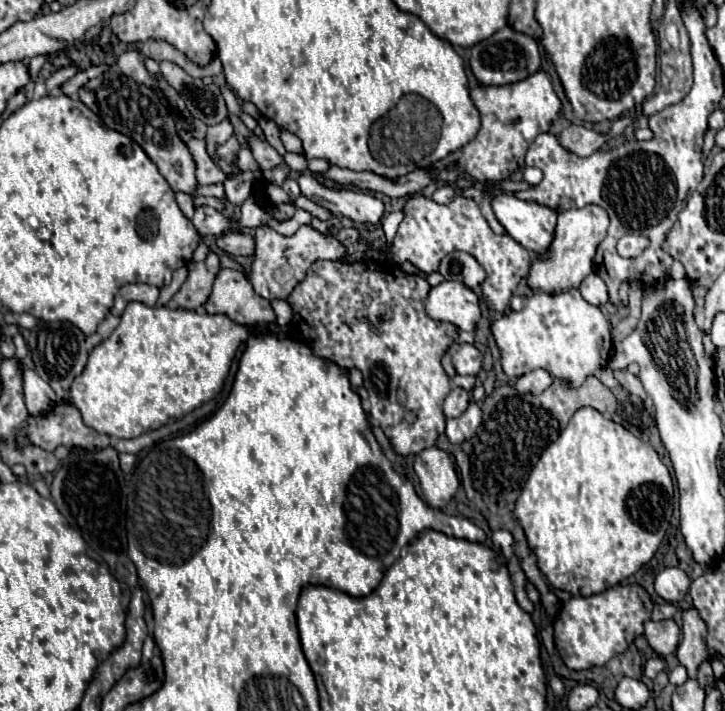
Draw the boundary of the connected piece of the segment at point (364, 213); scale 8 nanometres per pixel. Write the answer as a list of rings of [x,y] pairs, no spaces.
[[[309,173],[299,175],[297,183],[303,197],[311,199],[315,205],[331,211],[333,215],[343,215],[351,219],[353,223],[379,225],[385,215],[383,201],[375,199],[373,195],[345,189],[327,189]]]

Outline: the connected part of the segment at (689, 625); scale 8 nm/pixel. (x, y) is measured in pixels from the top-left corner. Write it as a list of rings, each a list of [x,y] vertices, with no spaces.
[[[695,607],[685,609],[683,627],[681,627],[681,643],[677,647],[677,659],[687,669],[689,678],[696,679],[699,663],[707,659],[705,637],[707,637],[707,625],[697,613],[697,609]]]

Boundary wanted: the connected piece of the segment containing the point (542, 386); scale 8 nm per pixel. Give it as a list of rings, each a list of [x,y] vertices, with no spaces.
[[[543,369],[531,371],[527,375],[521,375],[515,381],[515,391],[517,393],[531,393],[531,395],[541,395],[549,385],[553,383],[553,377],[549,377],[549,373],[545,373]]]

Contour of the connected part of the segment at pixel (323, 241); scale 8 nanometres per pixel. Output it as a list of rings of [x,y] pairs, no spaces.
[[[267,225],[257,227],[255,229],[255,243],[257,243],[257,247],[255,247],[255,259],[253,259],[249,281],[251,281],[253,289],[269,301],[287,299],[291,295],[293,287],[305,279],[305,273],[313,265],[313,261],[317,261],[317,259],[343,259],[345,257],[345,247],[337,239],[327,237],[309,225],[303,225],[293,237],[279,235],[277,231],[273,231]]]

